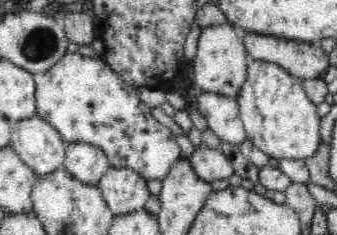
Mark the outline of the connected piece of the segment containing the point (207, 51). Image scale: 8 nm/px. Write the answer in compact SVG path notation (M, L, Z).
M230 23L205 26L198 36L190 79L200 91L237 98L237 94L247 80L249 64L250 58L245 44L236 36L234 27Z

